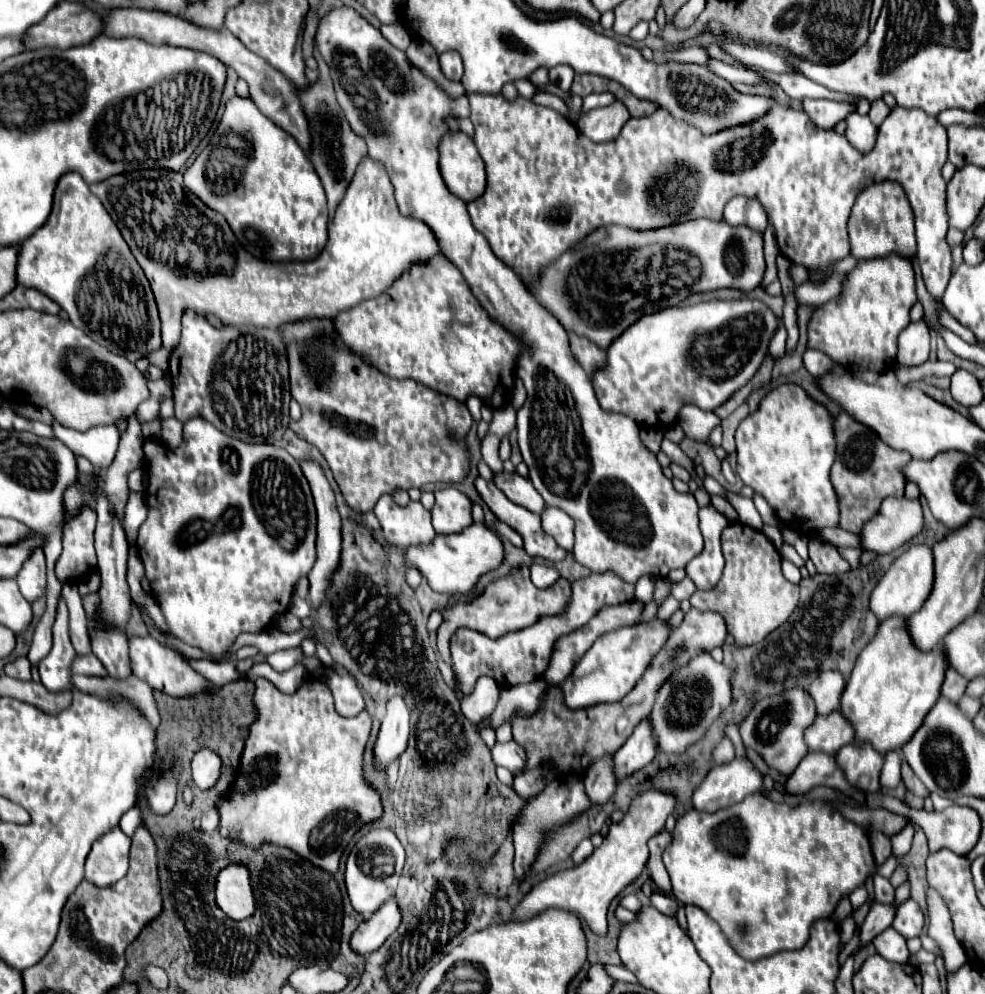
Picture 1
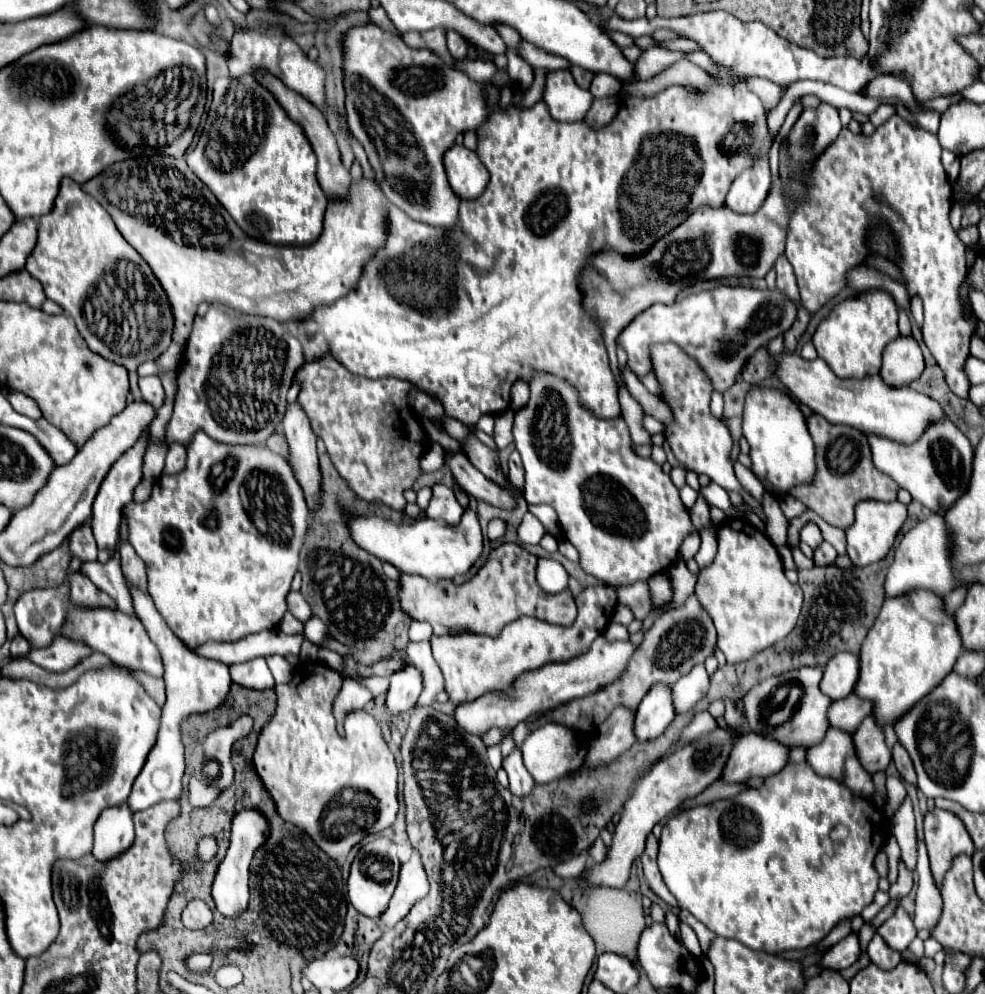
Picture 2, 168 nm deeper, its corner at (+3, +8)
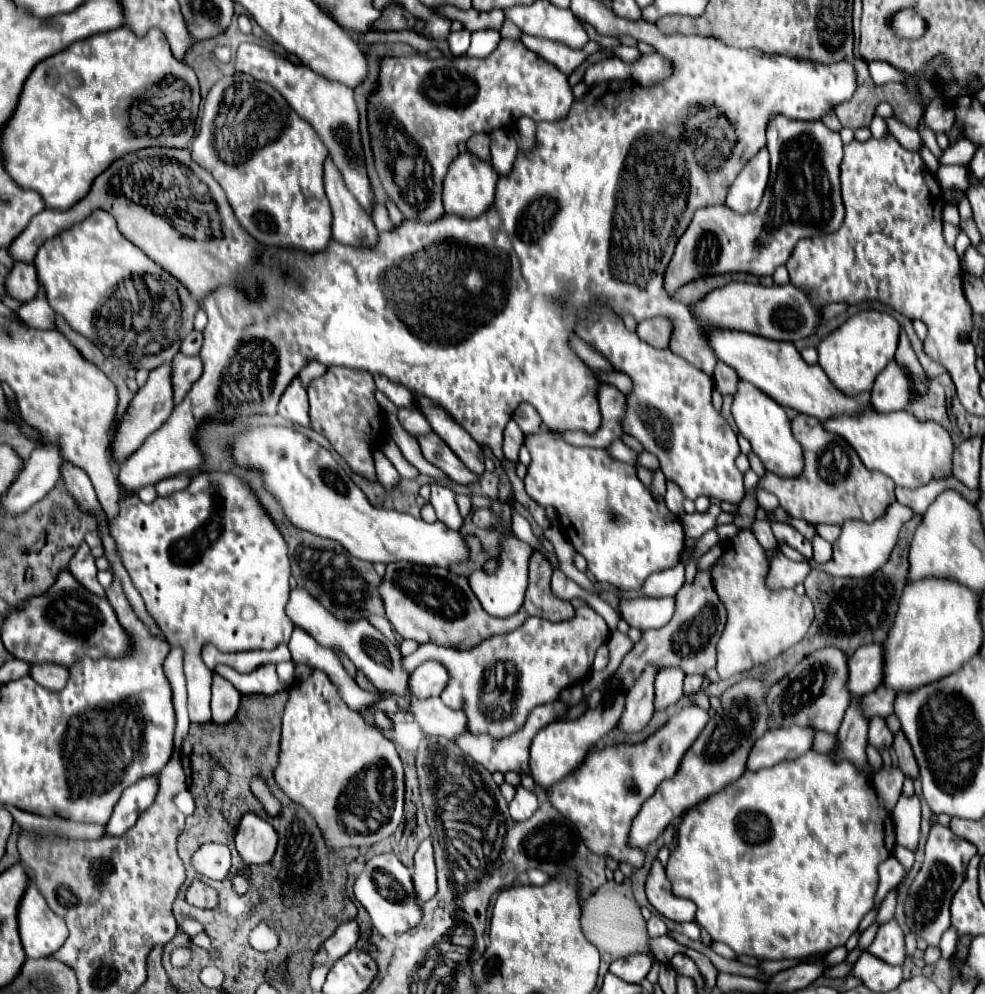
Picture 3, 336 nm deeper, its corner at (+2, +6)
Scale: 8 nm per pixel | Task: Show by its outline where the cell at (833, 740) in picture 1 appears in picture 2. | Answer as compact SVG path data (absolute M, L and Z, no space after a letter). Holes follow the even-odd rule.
M850 694L842 700L832 702L830 710L828 710L828 721L832 728L840 728L844 732L854 732L860 722L870 716L872 710L872 702L866 702L864 698L858 698L856 694Z

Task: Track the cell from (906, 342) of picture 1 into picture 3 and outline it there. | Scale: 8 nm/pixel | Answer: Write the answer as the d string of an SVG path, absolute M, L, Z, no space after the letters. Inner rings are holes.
M891 360L885 366L885 370L877 376L875 386L871 390L873 408L877 412L907 410L913 396L911 384L913 384L911 372L897 360Z

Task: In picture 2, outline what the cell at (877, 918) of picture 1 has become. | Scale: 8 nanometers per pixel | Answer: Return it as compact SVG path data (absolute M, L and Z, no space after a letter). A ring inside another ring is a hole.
M850 934L836 946L832 946L820 960L822 970L844 970L852 966L860 956L860 946L858 946L858 936Z

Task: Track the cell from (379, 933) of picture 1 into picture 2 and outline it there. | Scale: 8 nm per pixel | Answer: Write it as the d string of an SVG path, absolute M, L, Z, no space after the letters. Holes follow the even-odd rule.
M414 852L410 862L402 864L402 868L400 868L398 886L396 886L396 892L390 900L388 910L380 916L382 922L388 926L394 926L396 922L400 922L410 912L410 908L428 894L428 888L430 888L428 876L422 866L420 854Z

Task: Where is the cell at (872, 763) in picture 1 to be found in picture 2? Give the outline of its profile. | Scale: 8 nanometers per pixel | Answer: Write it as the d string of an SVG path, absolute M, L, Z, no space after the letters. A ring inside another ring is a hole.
M868 716L866 720L862 720L860 728L854 732L852 738L854 738L854 744L856 744L858 758L870 774L888 768L892 754L890 754L890 748L886 746L886 742L884 742L882 728L874 722L874 716Z

